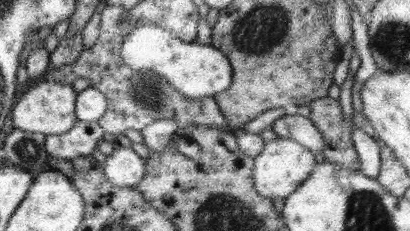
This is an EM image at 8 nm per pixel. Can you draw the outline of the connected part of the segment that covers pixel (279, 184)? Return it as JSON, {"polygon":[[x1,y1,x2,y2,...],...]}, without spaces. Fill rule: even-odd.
{"polygon":[[279,137,266,142,262,152,254,158,253,186,260,196,267,199,286,199,314,172,316,166,315,153,294,140]]}

